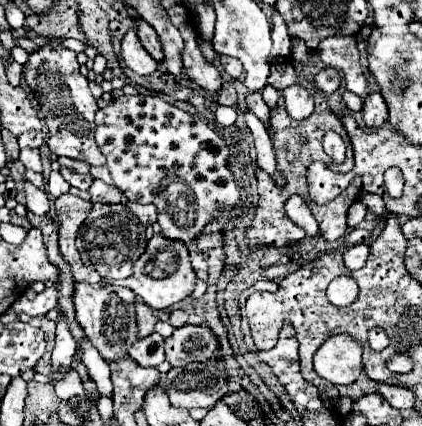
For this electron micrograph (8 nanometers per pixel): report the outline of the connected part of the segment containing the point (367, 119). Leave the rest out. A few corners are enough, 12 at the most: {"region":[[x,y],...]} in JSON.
{"region":[[368,93],[362,105],[366,127],[386,123],[386,103],[380,93]]}

